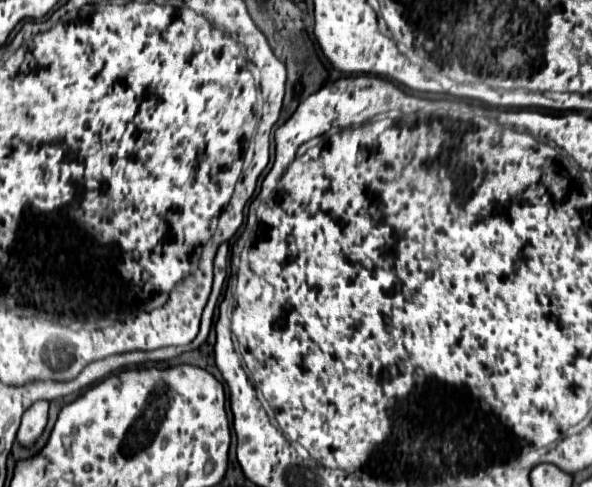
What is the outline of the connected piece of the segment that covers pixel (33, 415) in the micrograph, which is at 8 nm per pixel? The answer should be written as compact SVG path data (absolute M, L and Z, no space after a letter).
M36 401L36 405L32 405L24 417L22 417L22 425L18 429L18 443L22 445L32 445L44 431L46 421L48 421L48 401Z

